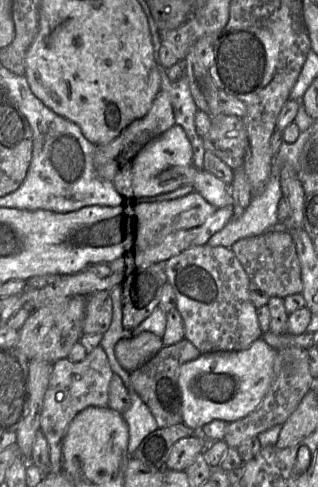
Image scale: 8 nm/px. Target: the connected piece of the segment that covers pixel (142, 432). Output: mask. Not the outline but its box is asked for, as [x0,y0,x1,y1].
[122,391,159,459]

